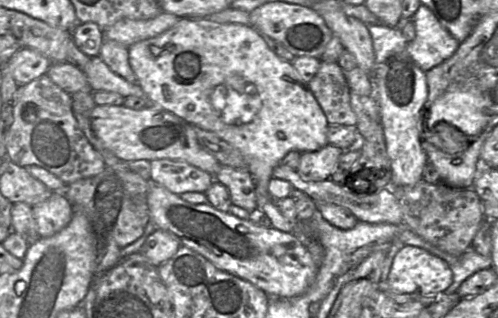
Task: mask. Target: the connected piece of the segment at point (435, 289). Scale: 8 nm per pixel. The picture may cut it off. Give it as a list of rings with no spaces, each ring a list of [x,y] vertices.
[[[404,246],[394,257],[387,288],[399,294],[441,295],[452,284],[452,269],[445,261],[423,248]]]

